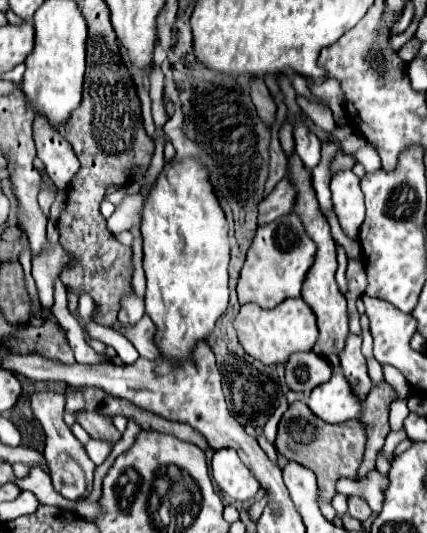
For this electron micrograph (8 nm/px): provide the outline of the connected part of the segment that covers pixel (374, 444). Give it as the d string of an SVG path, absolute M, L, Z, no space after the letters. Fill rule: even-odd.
M388 382L376 384L366 398L362 424L366 426L366 432L368 432L368 444L366 444L364 462L360 466L360 478L364 478L366 472L374 470L378 450L384 446L384 438L390 432L388 408L394 400L396 400L396 390Z

